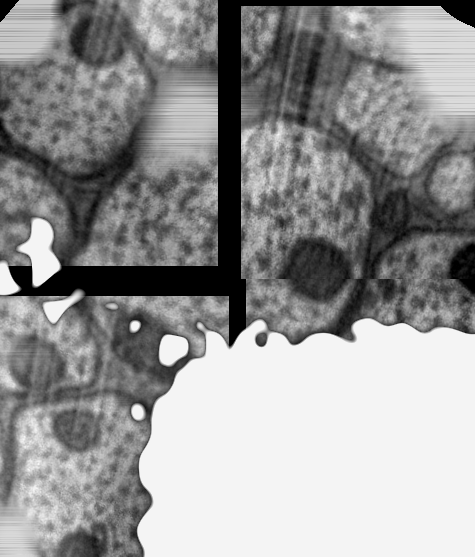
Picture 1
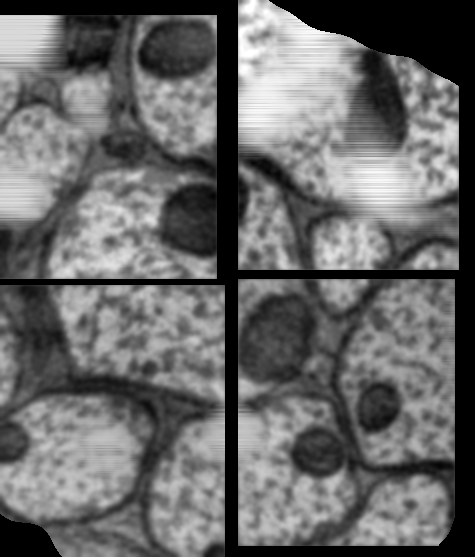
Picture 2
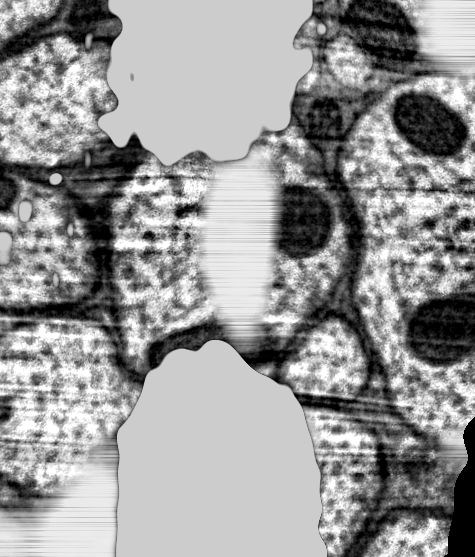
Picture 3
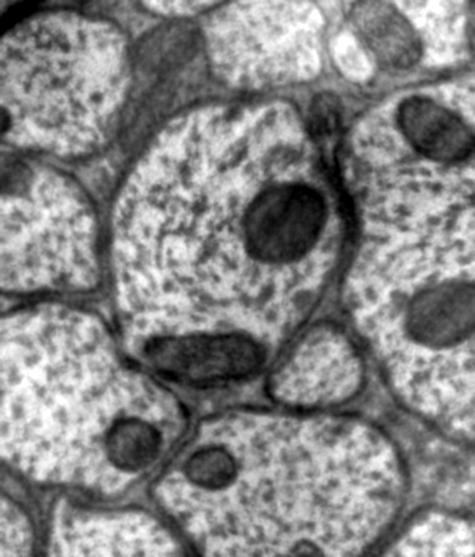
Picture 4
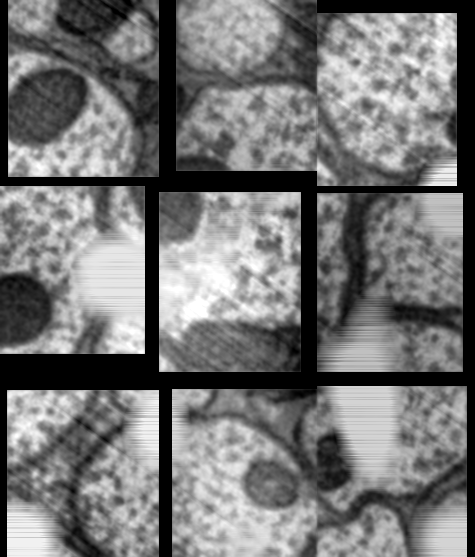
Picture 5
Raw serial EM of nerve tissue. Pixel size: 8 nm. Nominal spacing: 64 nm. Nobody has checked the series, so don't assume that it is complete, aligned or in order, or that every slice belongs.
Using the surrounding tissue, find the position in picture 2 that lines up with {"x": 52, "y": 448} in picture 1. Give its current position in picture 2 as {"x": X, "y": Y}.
{"x": 399, "y": 431}

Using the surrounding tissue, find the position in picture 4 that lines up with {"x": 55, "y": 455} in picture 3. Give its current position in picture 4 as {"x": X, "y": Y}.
{"x": 55, "y": 446}

